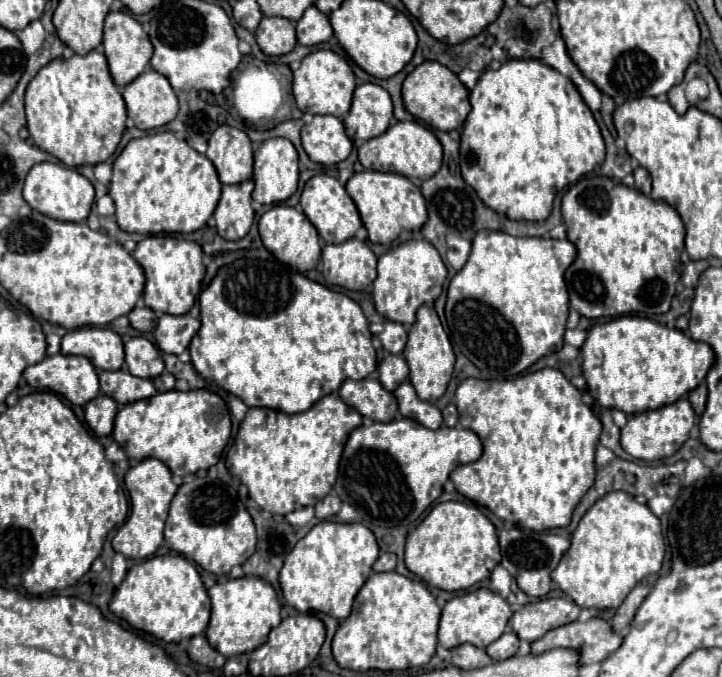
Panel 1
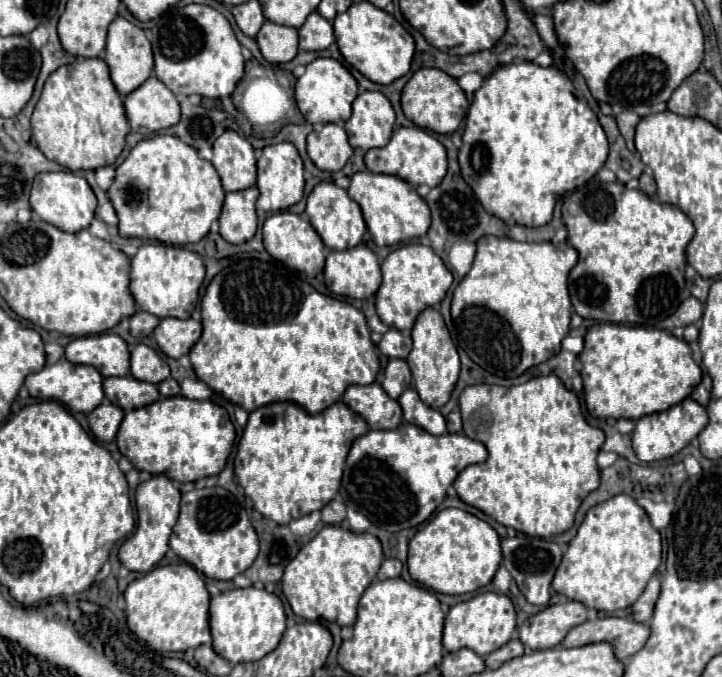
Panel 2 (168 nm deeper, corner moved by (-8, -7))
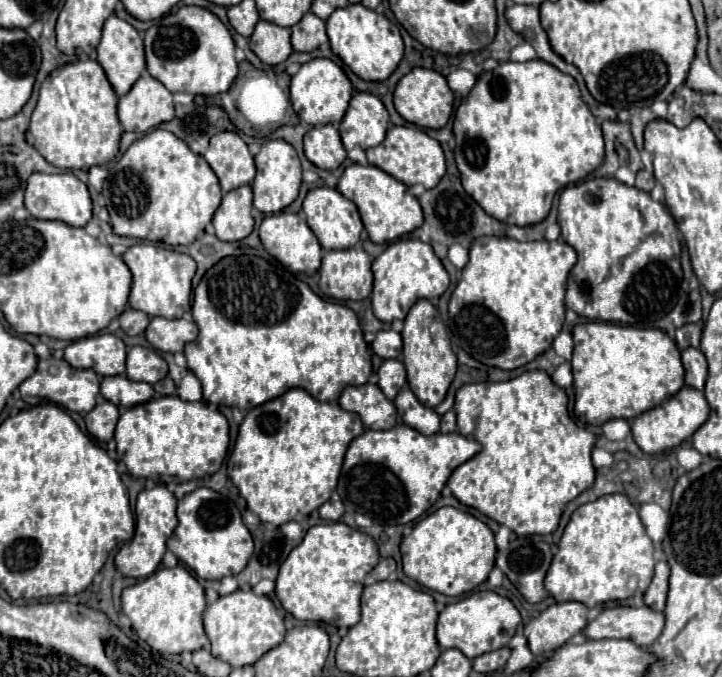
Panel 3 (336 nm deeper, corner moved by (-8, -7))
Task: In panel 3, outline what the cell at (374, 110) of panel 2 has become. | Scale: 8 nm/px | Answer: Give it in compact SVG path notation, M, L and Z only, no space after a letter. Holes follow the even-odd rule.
M356 91L340 121L340 137L346 149L352 149L354 145L370 149L382 143L388 125L390 117L382 101L370 93Z

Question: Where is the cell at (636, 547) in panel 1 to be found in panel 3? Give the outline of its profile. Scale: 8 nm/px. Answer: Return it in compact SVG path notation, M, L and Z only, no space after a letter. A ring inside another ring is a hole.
M622 493L604 495L572 513L546 573L544 587L556 601L580 601L586 607L622 601L632 597L636 589L646 591L650 585L654 575L652 553L654 545L628 497Z

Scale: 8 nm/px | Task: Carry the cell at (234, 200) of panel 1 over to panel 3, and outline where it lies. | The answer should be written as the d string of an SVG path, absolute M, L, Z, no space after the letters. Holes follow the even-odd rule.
M250 185L228 191L212 217L216 237L220 241L240 241L254 229L252 189Z

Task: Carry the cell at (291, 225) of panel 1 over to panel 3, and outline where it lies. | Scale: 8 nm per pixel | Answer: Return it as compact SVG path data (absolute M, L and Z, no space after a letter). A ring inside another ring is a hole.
M278 213L278 215L264 217L264 221L260 225L260 239L262 239L264 249L290 271L306 273L306 275L314 275L318 271L320 259L322 259L322 247L302 215Z

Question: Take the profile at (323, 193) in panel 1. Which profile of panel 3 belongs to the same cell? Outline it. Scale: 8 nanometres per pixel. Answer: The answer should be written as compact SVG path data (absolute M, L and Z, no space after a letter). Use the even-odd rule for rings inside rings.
M316 187L316 189L308 191L308 195L304 197L302 211L306 213L308 227L314 231L314 235L318 237L320 245L326 251L354 247L358 243L358 239L360 239L362 229L364 229L356 205L352 201L348 201L346 197L342 197L336 189L330 189L330 187Z

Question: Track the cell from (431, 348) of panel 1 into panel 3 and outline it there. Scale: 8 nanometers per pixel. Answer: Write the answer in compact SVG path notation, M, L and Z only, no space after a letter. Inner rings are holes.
M420 299L418 303L414 303L408 317L404 319L404 329L400 335L404 341L402 363L408 373L408 385L422 405L436 407L438 403L442 403L456 375L456 355L450 347L450 337L438 309L428 299Z

